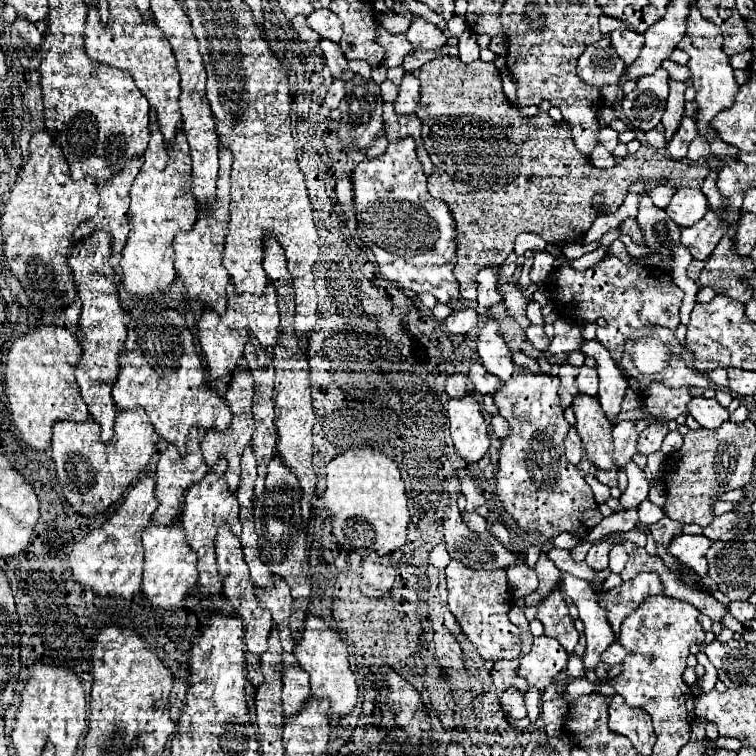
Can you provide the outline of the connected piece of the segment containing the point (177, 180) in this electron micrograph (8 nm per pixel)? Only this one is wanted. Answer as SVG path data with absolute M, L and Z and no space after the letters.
M151 108L151 140L143 154L143 168L139 170L133 186L131 186L131 208L129 208L129 236L127 246L123 248L121 258L121 270L123 270L123 286L129 294L137 296L149 296L153 292L167 290L175 280L175 252L173 252L173 238L177 230L189 230L197 220L197 200L191 194L191 156L189 156L189 144L185 138L183 128L177 130L175 144L169 146L163 142L163 134L159 130L159 122L155 118L155 112Z

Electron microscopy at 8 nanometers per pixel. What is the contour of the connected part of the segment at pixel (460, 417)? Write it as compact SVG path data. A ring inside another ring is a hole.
M467 394L449 400L450 433L457 452L467 462L479 462L489 450L487 422L479 402Z

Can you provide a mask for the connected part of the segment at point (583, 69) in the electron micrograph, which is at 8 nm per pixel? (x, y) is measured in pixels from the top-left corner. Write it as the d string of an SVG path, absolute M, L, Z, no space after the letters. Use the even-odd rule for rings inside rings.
M603 36L599 42L587 46L587 50L577 60L577 74L591 86L619 84L625 72L625 64L617 58L609 36Z

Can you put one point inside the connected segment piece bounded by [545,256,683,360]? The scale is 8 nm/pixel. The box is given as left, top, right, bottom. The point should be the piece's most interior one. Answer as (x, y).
(625, 296)

